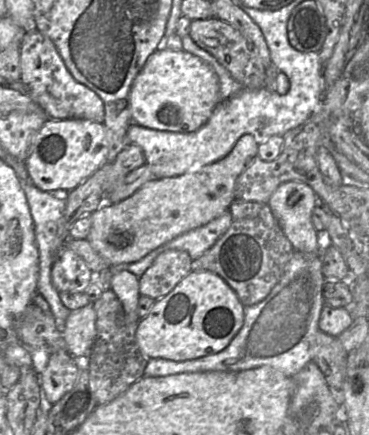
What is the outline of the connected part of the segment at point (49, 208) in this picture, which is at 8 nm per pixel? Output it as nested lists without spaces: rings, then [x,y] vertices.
[[[30,179],[20,180],[20,184],[26,195],[26,199],[30,208],[31,216],[34,222],[36,243],[39,250],[38,292],[49,304],[50,309],[55,317],[55,324],[57,328],[63,333],[66,326],[66,320],[71,310],[69,310],[62,303],[59,292],[52,284],[51,269],[56,258],[56,236],[58,222],[64,214],[66,208],[66,199],[58,199],[51,193],[40,190],[30,181]]]

